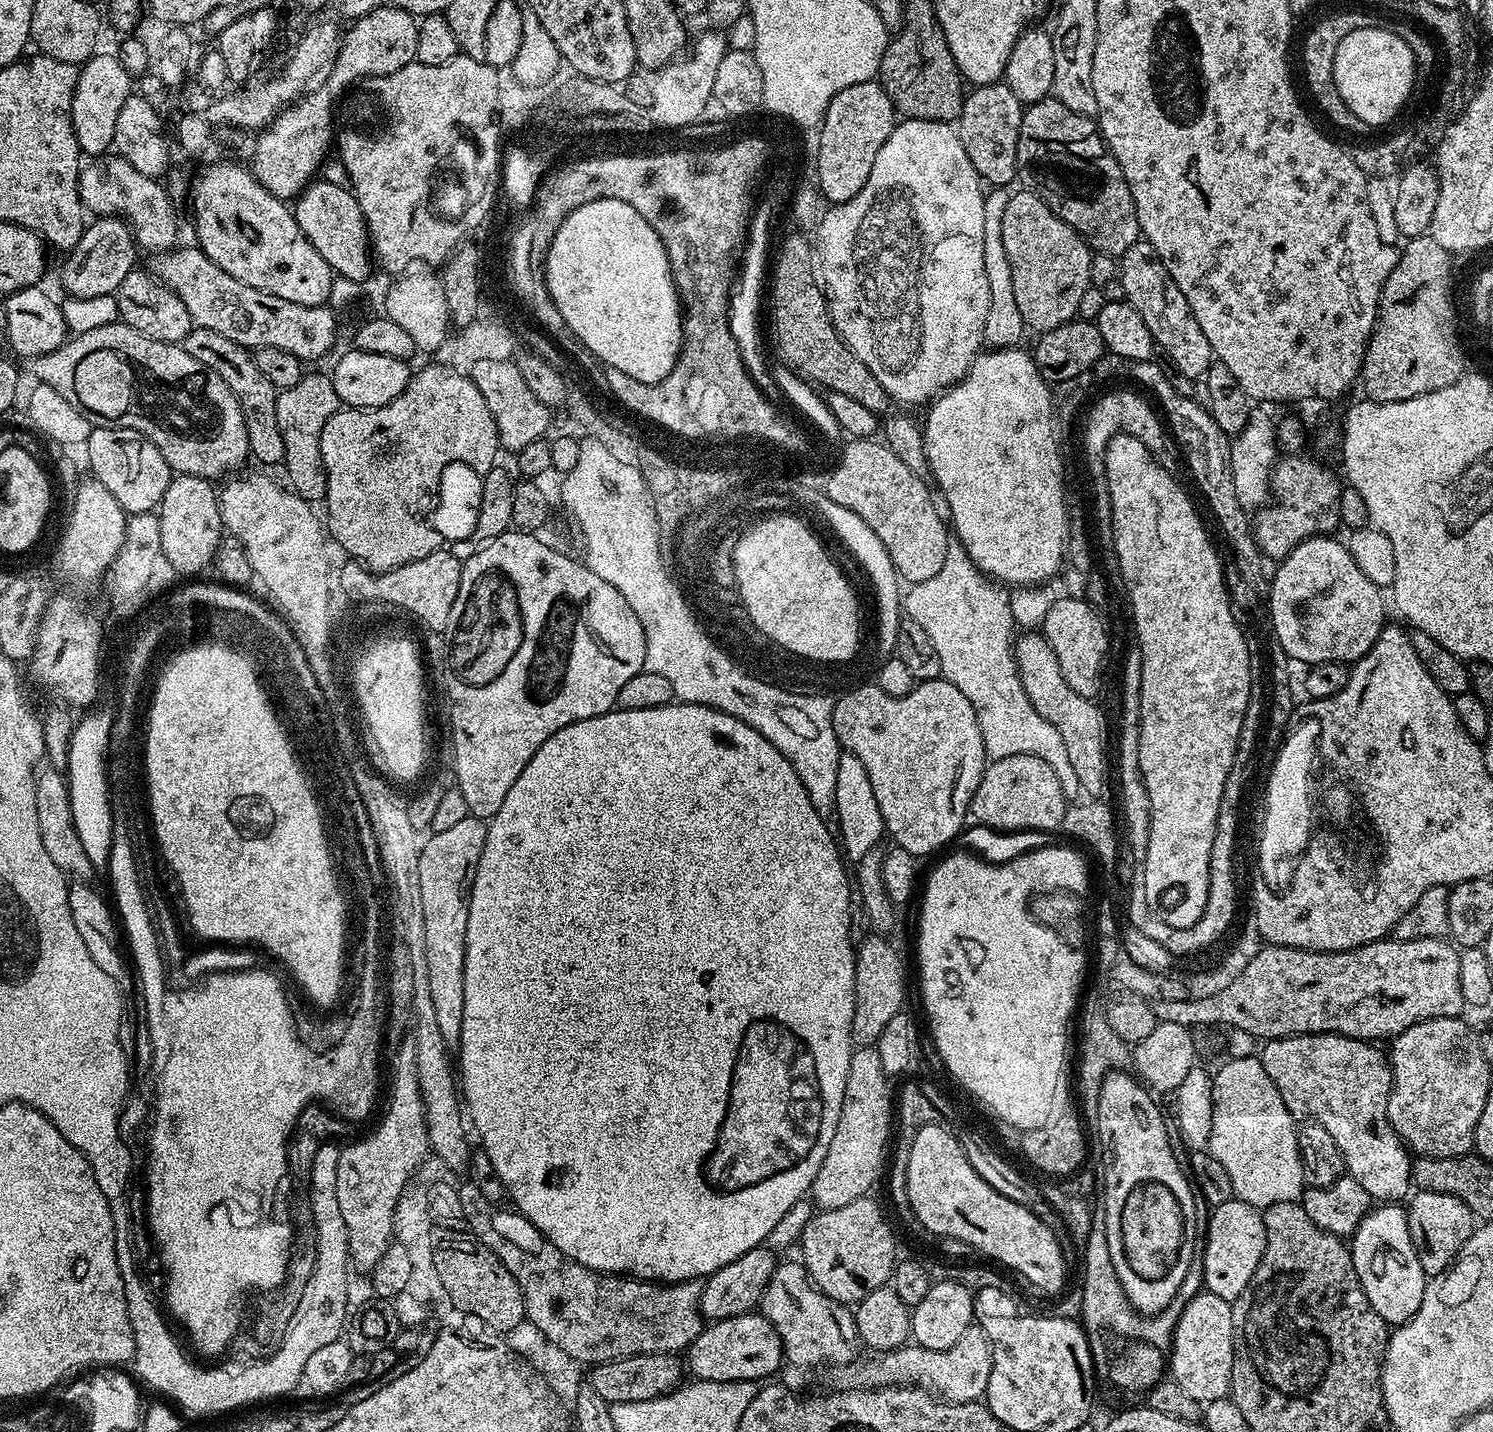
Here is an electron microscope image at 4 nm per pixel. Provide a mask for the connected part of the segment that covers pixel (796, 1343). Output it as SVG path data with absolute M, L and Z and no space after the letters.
M777 1263L758 1305L771 1322L784 1347L784 1360L800 1368L820 1368L823 1364L847 1366L857 1359L862 1345L853 1309L821 1292L811 1280L803 1263Z

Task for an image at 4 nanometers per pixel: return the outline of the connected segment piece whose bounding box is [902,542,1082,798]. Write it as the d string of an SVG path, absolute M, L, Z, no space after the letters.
M952 542L946 550L946 563L942 570L938 570L934 578L926 578L926 582L911 585L903 593L902 608L907 619L918 622L930 637L938 654L941 677L958 686L958 690L966 694L970 706L974 706L978 726L982 730L985 757L989 761L1010 758L1014 754L1042 758L1042 762L1048 763L1054 774L1058 774L1065 797L1079 797L1082 791L1078 777L1070 764L1061 735L1035 712L1019 680L1008 598L1009 593L1003 587L997 586L976 567L963 544Z

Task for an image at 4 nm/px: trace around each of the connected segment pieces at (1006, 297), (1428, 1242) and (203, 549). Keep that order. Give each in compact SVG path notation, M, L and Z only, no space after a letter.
M1004 186L993 187L985 195L982 206L982 262L986 262L986 279L990 282L990 310L986 314L984 344L989 349L1015 348L1026 335L1018 301L1014 298L1014 274L1010 274L1010 258L1006 258L1006 246L1002 246L1002 218L1006 214L1006 202L1010 195Z
M1417 1191L1415 1195L1406 1204L1410 1238L1414 1242L1418 1262L1422 1262L1425 1277L1431 1278L1445 1272L1455 1262L1462 1246L1466 1246L1466 1242L1472 1236L1474 1217L1466 1202L1458 1202L1458 1198L1450 1194Z
M173 475L162 498L158 515L161 526L161 550L172 572L192 578L195 572L211 565L216 559L216 548L222 542L226 529L220 513L220 498L213 481L197 476Z

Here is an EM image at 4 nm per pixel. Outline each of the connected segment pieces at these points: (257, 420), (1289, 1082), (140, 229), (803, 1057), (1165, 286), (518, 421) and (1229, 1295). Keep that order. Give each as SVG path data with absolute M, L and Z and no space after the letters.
M193 327L190 334L182 341L186 354L194 354L198 362L206 362L210 370L214 370L234 390L234 398L242 406L242 418L246 422L248 435L248 451L253 461L260 464L283 465L286 446L282 442L282 430L278 430L278 410L276 398L278 389L272 385L270 378L258 370L253 353L238 342L230 342L230 338L222 338L222 334L214 334L214 330Z
M1311 1032L1305 1036L1283 1036L1280 1040L1267 1041L1261 1048L1264 1049L1259 1049L1258 1055L1262 1066L1266 1066L1266 1074L1270 1074L1270 1082L1274 1082L1274 1086L1278 1086L1278 1094L1282 1094L1282 1102L1286 1102L1286 1106L1293 1117L1303 1118L1305 1121L1316 1120L1322 1126L1326 1126L1326 1131L1333 1136L1334 1142L1338 1142L1338 1150L1342 1150L1342 1158L1344 1159L1347 1175L1352 1176L1354 1182L1358 1182L1358 1186L1362 1186L1362 1190L1366 1190L1366 1194L1372 1196L1373 1201L1403 1201L1409 1195L1408 1188L1410 1189L1410 1185L1412 1184L1413 1157L1410 1155L1409 1149L1404 1147L1404 1141L1393 1130L1392 1124L1388 1120L1388 1099L1390 1098L1390 1090L1392 1089L1392 1066L1389 1057L1385 1053L1383 1056L1376 1049L1379 1047L1375 1043L1366 1040L1355 1040L1349 1036L1340 1036L1336 1032Z
M105 154L93 159L92 164L80 174L80 200L85 209L97 217L119 216L125 220L141 249L150 248L151 253L167 252L177 247L176 235L180 224L176 221L176 208L159 179L134 170L130 162L115 154Z
M772 1020L744 1024L740 1044L736 1044L736 1056L732 1056L732 1072L728 1072L728 1096L724 1096L724 1116L720 1116L720 1124L716 1124L716 1140L712 1140L712 1148L708 1148L708 1152L700 1156L700 1164L696 1164L700 1184L704 1184L712 1196L740 1196L740 1192L750 1191L750 1186L782 1170L790 1170L790 1166L810 1154L810 1146L814 1146L814 1138L818 1138L821 1114L814 1058L810 1058L802 1041L789 1028Z
M1138 239L1130 250L1126 250L1118 260L1118 285L1123 299L1128 301L1138 314L1142 314L1142 322L1152 335L1157 349L1172 359L1171 367L1183 374L1186 379L1195 382L1203 381L1204 375L1214 363L1212 347L1206 342L1206 334L1202 334L1202 326L1194 318L1190 310L1190 302L1186 302L1186 294L1178 290L1178 282L1170 278L1170 270L1162 266L1162 258L1158 258L1158 250L1150 246L1146 239Z
M483 359L474 362L470 369L470 375L474 386L486 398L486 406L490 406L490 414L494 414L494 422L498 426L498 438L501 449L510 450L515 454L527 446L530 442L538 442L549 435L548 423L552 416L548 408L536 397L537 389L527 384L518 370L518 366L510 361L498 361L497 359Z
M1238 1199L1227 1200L1211 1209L1212 1217L1208 1220L1208 1237L1203 1237L1204 1253L1204 1288L1218 1294L1218 1298L1229 1302L1237 1300L1246 1290L1250 1278L1254 1278L1254 1270L1258 1270L1258 1262L1262 1262L1262 1254L1266 1250L1266 1226L1261 1209L1250 1206Z

